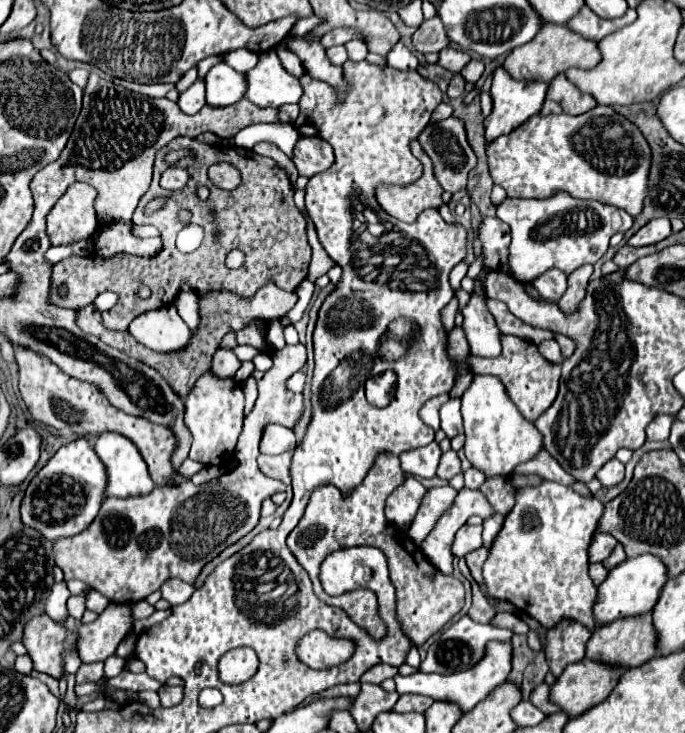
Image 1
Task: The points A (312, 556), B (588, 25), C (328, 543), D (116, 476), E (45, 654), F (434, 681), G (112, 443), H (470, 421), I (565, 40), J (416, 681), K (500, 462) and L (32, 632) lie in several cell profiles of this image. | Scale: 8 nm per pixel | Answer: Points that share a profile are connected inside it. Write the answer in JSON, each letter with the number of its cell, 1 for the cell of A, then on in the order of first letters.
{"A":1,"B":2,"C":1,"D":3,"E":4,"F":5,"G":3,"H":6,"I":7,"J":5,"K":6,"L":4}

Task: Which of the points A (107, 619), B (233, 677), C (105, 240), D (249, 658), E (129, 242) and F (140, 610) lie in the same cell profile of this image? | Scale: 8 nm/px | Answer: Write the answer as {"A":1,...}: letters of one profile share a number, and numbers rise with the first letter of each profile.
{"A":1,"B":2,"C":3,"D":2,"E":3,"F":4}

